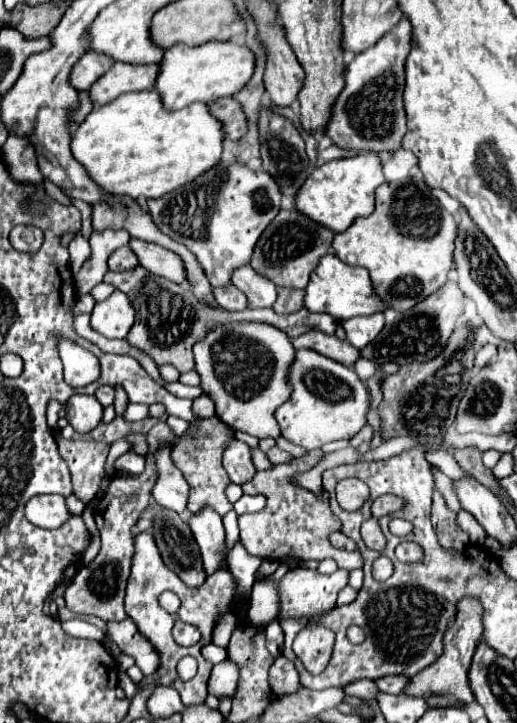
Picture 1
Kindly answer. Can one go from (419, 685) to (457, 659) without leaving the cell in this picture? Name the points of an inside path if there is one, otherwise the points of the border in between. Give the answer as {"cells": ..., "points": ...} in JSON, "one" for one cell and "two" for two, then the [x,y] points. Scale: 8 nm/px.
{"cells":"one","points":[[440,675]]}

